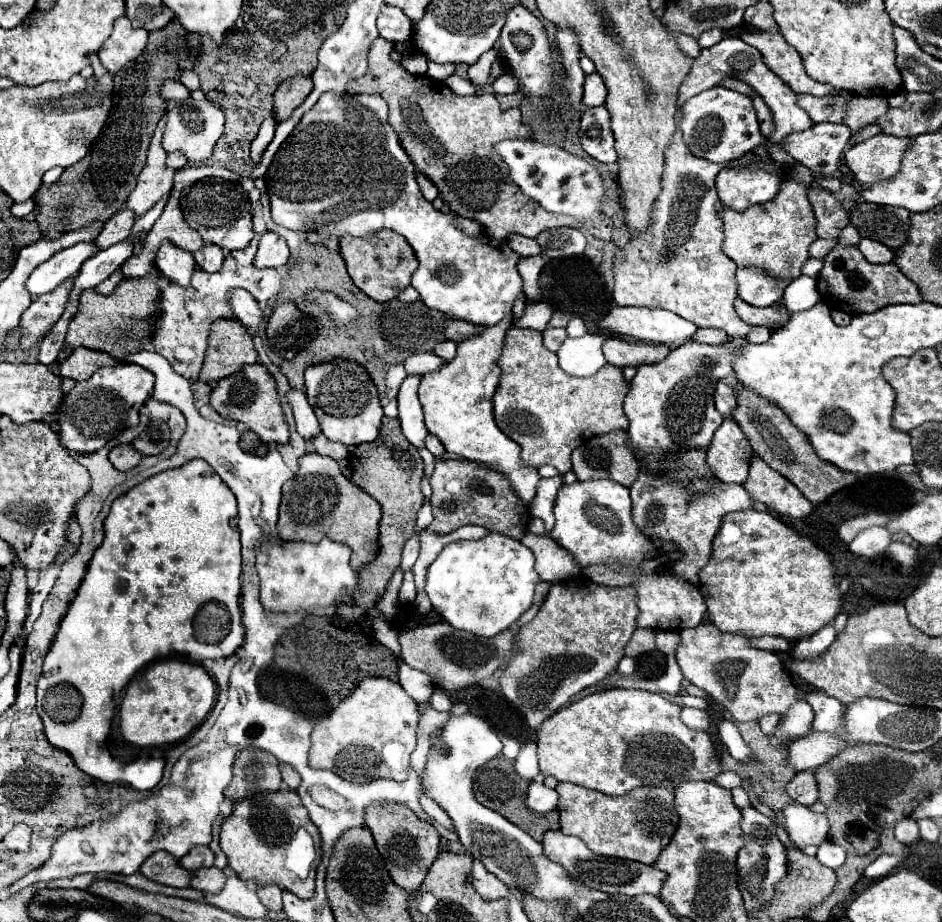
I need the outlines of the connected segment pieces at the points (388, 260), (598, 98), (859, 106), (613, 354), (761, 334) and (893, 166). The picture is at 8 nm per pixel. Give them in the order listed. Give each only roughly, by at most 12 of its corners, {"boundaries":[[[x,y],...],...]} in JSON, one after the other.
{"boundaries":[[[344,235],[354,285],[378,303],[396,299],[418,269],[402,235]],[[596,71],[586,75],[582,103],[604,105],[606,85]],[[856,95],[844,123],[856,135],[886,111],[884,97]],[[610,337],[602,353],[610,365],[640,367],[662,361],[666,345]],[[756,326],[748,333],[749,343],[761,344],[770,338],[770,330]],[[878,133],[848,147],[858,183],[898,175],[910,137]]]}

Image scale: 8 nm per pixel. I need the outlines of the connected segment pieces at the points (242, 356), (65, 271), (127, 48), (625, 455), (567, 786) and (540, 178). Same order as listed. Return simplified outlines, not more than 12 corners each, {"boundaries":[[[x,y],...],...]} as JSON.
{"boundaries":[[[236,319],[210,327],[200,381],[216,383],[256,363],[250,333]],[[78,243],[40,263],[28,277],[32,295],[54,291],[98,251]],[[128,17],[114,21],[98,57],[108,73],[120,71],[146,47],[146,31]],[[626,431],[588,439],[572,453],[578,481],[630,487],[640,473]],[[558,783],[562,831],[596,855],[652,865],[678,825],[674,795]],[[538,139],[494,151],[546,211],[600,221],[604,185],[590,161]]]}

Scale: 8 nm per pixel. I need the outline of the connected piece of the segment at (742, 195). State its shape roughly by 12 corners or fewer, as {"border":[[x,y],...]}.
{"border":[[724,167],[720,203],[734,211],[772,201],[782,175],[766,167]]}

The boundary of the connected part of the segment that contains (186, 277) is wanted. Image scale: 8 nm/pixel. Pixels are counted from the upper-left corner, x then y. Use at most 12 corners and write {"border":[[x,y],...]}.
{"border":[[164,243],[156,267],[172,283],[190,285],[194,257]]}

